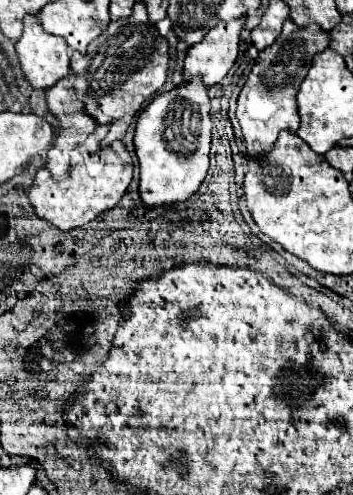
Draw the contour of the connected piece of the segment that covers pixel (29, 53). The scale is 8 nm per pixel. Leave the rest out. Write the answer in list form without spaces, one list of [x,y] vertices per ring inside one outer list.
[[[38,16],[24,18],[24,32],[20,42],[16,42],[16,54],[24,72],[24,78],[30,82],[32,88],[52,88],[58,80],[70,74],[70,48],[60,36],[52,36],[40,28]]]

